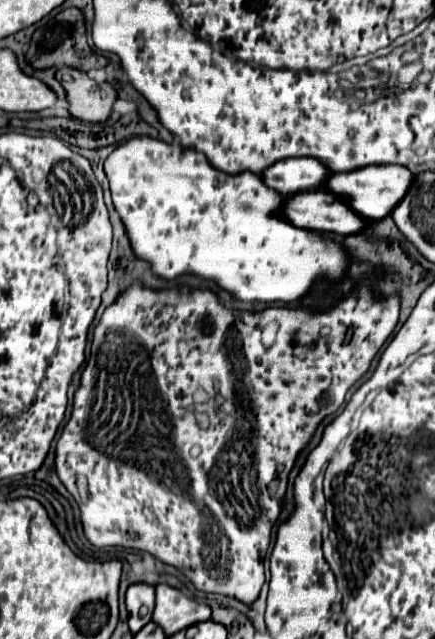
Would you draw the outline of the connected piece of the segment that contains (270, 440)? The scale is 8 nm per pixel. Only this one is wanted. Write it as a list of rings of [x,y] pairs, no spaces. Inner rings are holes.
[[[369,283],[359,285],[359,289],[353,289],[347,299],[337,303],[333,309],[327,309],[323,313],[311,313],[307,309],[267,309],[263,313],[243,313],[243,311],[231,311],[225,309],[217,295],[211,291],[149,291],[139,285],[129,287],[115,305],[107,307],[101,323],[95,327],[91,353],[85,365],[85,371],[81,375],[81,387],[75,393],[73,399],[73,411],[71,419],[63,427],[63,433],[55,447],[55,467],[63,483],[69,487],[75,487],[75,475],[85,475],[89,481],[89,499],[85,503],[79,503],[81,509],[81,521],[87,539],[95,547],[133,547],[143,549],[157,557],[163,563],[179,567],[185,577],[193,581],[193,585],[199,591],[205,593],[223,593],[233,595],[245,603],[251,603],[257,599],[263,583],[263,559],[265,551],[269,547],[271,539],[271,527],[277,521],[281,513],[281,503],[287,491],[287,477],[295,463],[295,457],[299,451],[309,443],[311,435],[315,433],[317,425],[327,417],[329,413],[335,413],[349,387],[363,377],[371,365],[371,359],[377,355],[385,339],[391,335],[395,323],[399,319],[399,295],[391,297],[377,297]],[[269,323],[277,323],[277,341],[269,347],[261,343],[261,333]],[[203,389],[209,395],[209,401],[195,403],[193,391]],[[199,415],[207,415],[207,425],[199,423]]]

